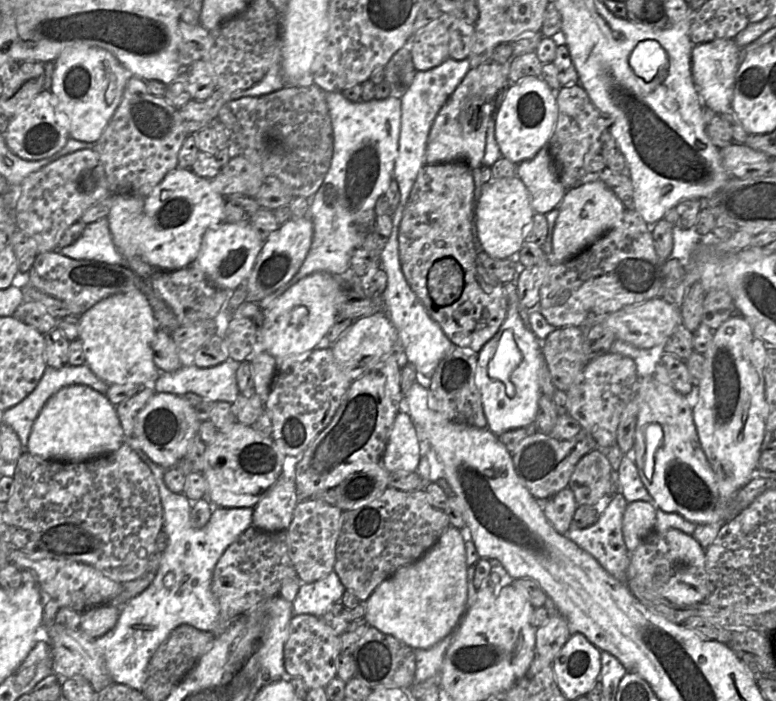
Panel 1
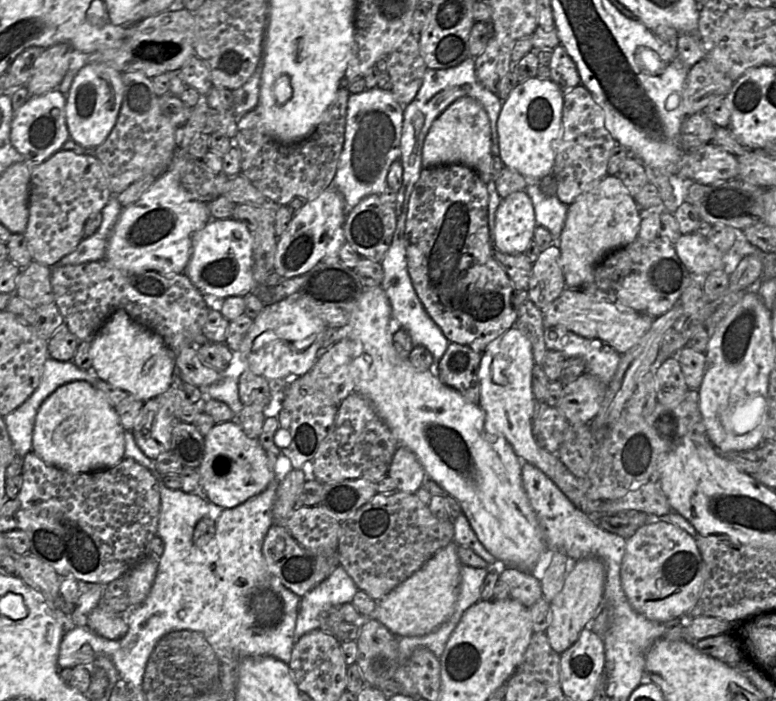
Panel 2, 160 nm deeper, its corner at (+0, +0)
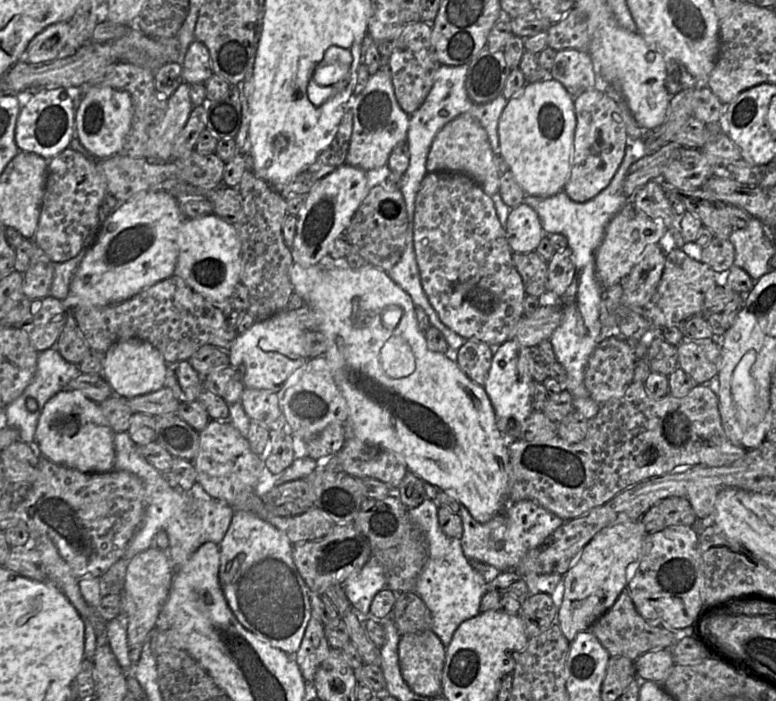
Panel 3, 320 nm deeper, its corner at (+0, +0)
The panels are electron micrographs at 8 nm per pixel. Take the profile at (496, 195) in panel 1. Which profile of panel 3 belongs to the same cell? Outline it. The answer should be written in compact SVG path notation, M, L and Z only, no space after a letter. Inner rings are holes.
M525 203L510 209L504 229L513 253L535 251L540 239L546 234L537 213Z

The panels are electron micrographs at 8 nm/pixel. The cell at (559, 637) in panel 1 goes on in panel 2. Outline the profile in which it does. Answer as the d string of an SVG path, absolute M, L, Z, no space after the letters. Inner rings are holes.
M585 557L575 562L566 574L562 589L551 602L551 622L545 633L554 651L561 654L578 638L580 632L588 627L602 603L605 586L605 566L596 557Z

